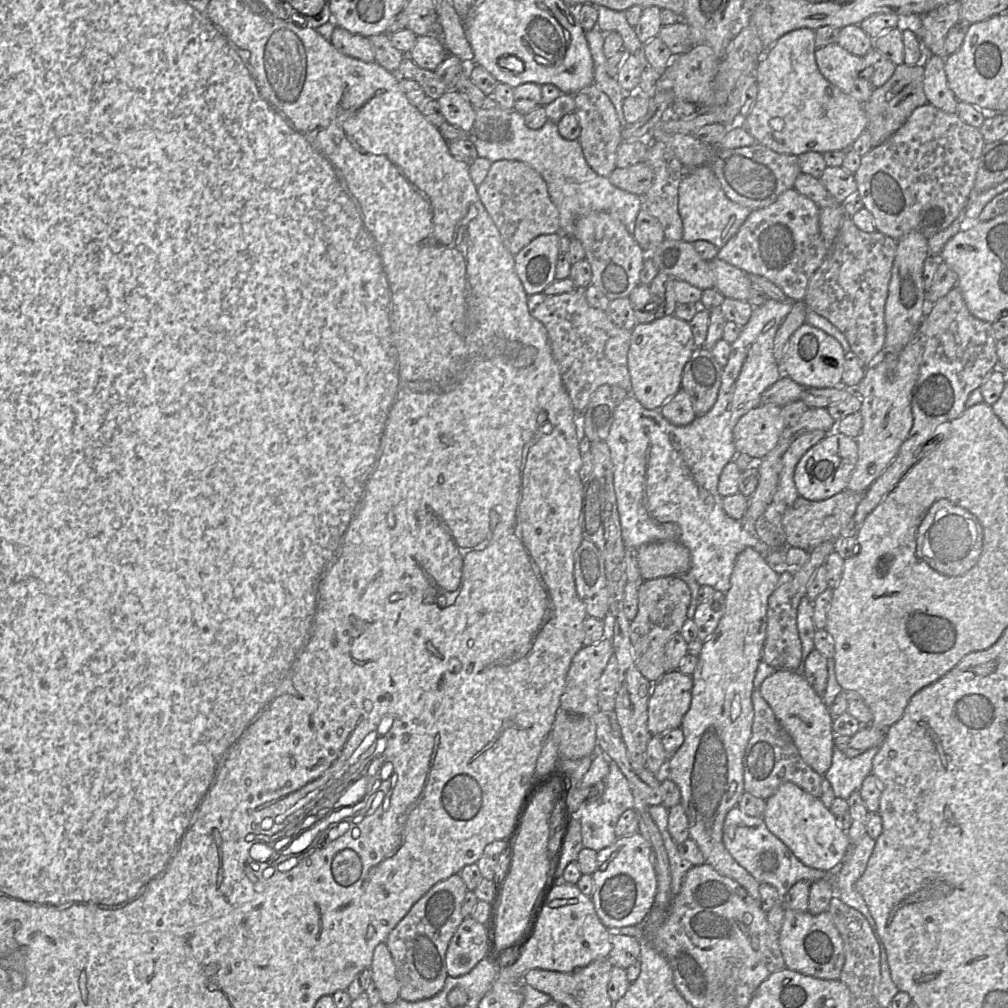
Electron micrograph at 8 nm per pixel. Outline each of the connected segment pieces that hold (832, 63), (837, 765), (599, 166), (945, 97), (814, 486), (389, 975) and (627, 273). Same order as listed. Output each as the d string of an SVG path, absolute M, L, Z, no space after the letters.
M832 43L816 48L815 59L822 75L841 91L862 104L870 98L875 88L865 76L863 57Z
M834 744L831 766L823 776L830 782L835 797L847 800L854 791L860 790L864 779L872 773L873 758L878 751L879 747L875 746L854 758L849 758Z
M593 83L575 94L574 112L580 124L579 142L588 165L600 176L609 177L617 168L617 151L622 139L622 126L609 97Z
M926 55L921 65L924 68L923 89L927 103L947 113L956 113L957 102L947 84L945 58Z
M838 431L830 432L811 447L798 462L794 482L800 497L823 501L845 491L858 460L858 446L854 438Z
M386 942L376 946L370 966L371 980L376 986L381 1002L393 1004L399 998L399 981L396 966Z
M592 212L581 216L574 224L571 237L578 239L584 247L592 270L591 284L609 301L629 297L632 290L641 284L640 272L647 254L615 216L606 212Z

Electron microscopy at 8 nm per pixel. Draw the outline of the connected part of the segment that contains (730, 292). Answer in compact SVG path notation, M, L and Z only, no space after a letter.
M717 257L708 262L713 275L713 288L725 298L748 302L752 287L749 274Z

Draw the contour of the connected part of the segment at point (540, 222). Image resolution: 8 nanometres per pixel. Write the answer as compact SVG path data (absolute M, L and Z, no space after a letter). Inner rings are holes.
M512 160L493 162L487 177L477 190L505 247L512 255L517 255L538 236L560 234L559 212L551 200L546 182L528 164Z

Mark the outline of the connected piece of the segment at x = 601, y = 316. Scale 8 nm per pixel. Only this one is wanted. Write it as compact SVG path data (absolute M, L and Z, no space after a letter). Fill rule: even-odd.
M582 290L553 296L544 293L529 295L527 304L530 315L540 321L548 332L552 354L559 367L563 385L578 414L582 414L592 394L602 385L619 386L631 393L631 380L627 366L631 331L617 327L605 311L590 306Z

